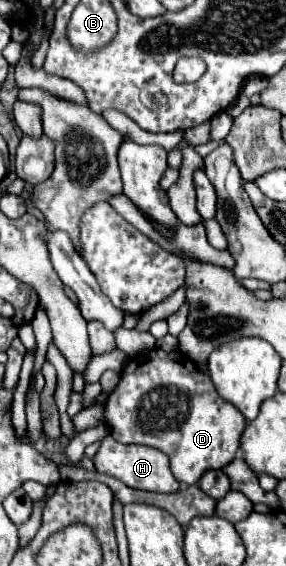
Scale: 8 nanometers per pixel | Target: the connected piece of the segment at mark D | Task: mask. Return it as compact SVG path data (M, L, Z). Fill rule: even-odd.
M157 347L127 361L117 387L111 391L105 403L105 423L107 427L111 427L111 435L119 443L161 449L169 457L171 473L181 485L195 485L205 471L225 467L235 457L239 449L239 437L245 429L245 417L231 403L223 401L217 395L205 371L201 371L183 353L167 353Z

